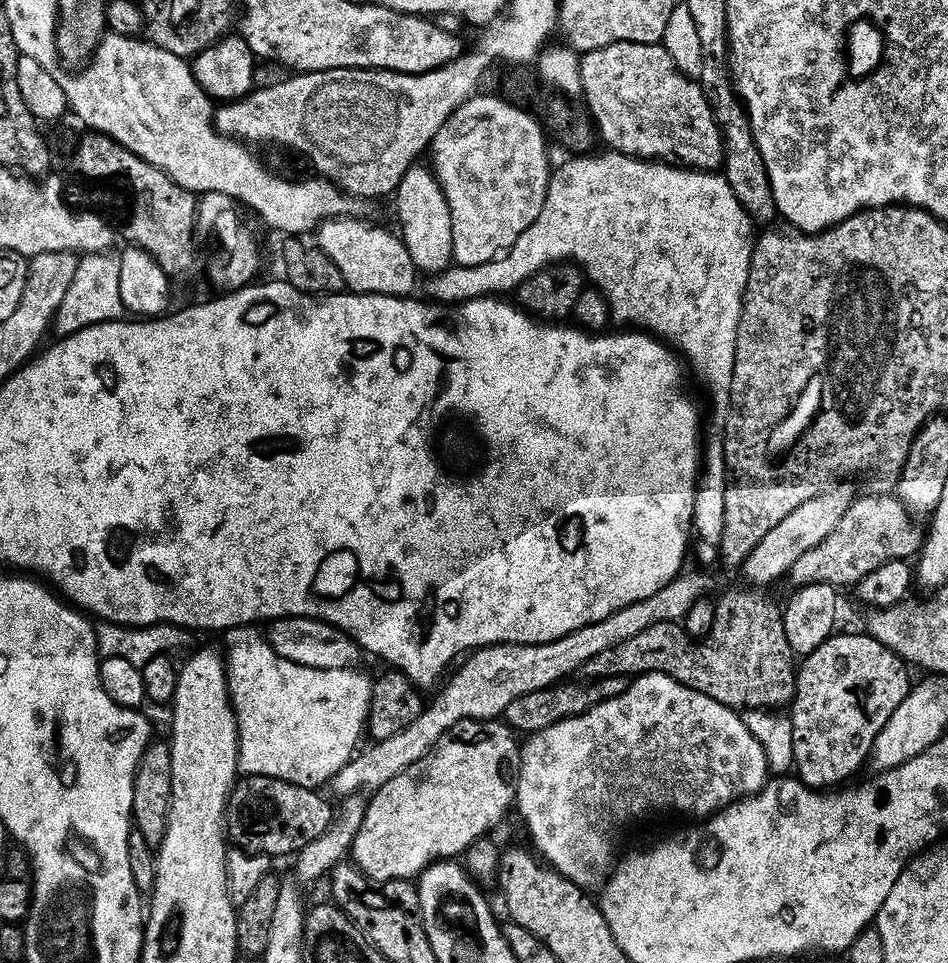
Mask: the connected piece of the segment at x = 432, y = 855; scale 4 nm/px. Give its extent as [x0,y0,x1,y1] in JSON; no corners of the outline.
[350,719,522,880]

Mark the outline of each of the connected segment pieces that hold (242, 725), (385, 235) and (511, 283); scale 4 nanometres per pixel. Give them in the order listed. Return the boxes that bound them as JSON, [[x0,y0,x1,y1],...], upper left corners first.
[[222,626,373,789],[315,218,418,298],[422,150,754,405]]

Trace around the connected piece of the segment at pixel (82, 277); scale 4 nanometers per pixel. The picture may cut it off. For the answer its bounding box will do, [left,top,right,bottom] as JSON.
[54,254,125,337]

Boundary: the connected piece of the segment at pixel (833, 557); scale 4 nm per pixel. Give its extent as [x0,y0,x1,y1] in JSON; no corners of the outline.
[788,496,925,589]

